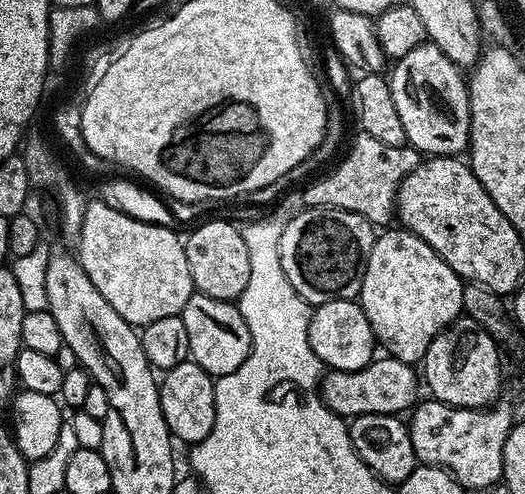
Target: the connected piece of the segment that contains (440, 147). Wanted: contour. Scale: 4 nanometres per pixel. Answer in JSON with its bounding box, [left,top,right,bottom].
[389,41,471,156]

